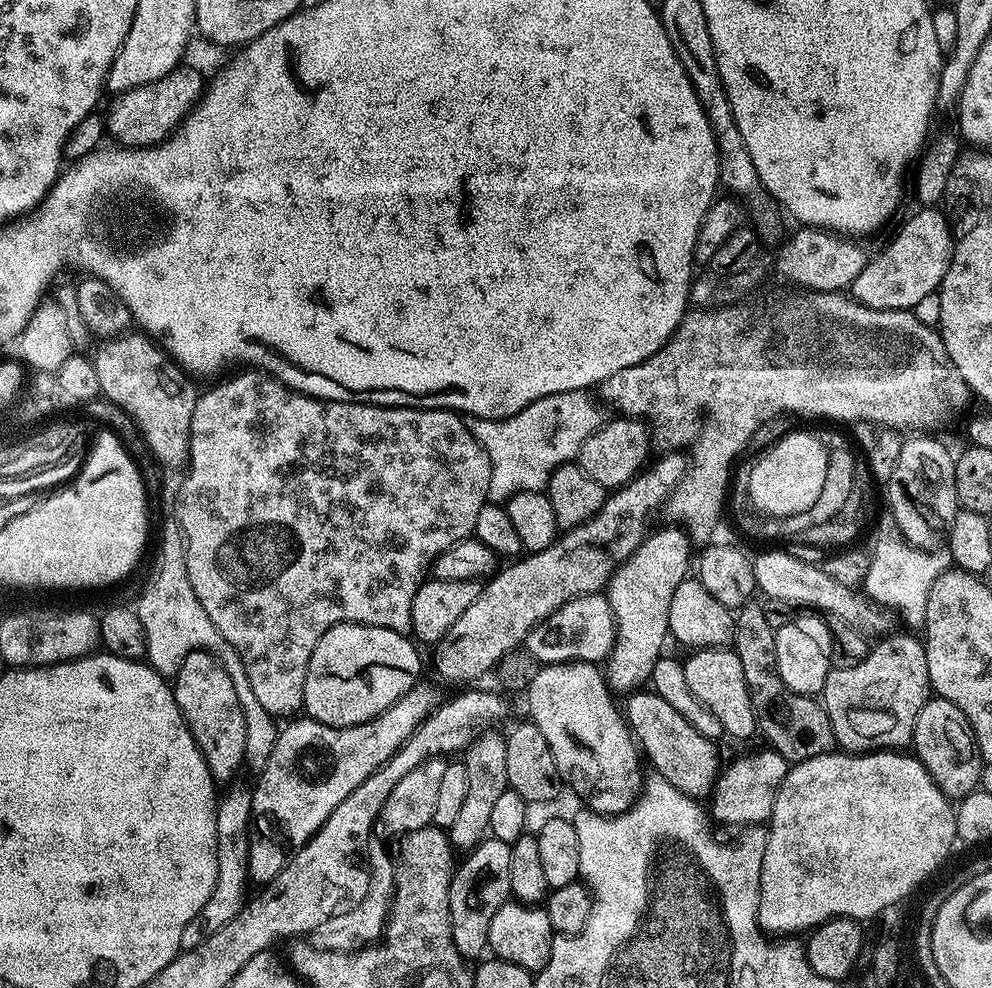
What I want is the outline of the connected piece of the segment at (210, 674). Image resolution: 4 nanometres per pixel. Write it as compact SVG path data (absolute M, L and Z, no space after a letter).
M191 652L182 662L182 666L171 681L172 693L178 702L178 710L184 715L184 721L204 755L206 766L213 780L232 782L237 779L236 771L241 771L246 746L246 718L242 714L242 706L238 702L238 694L234 694L234 682L230 682L230 674L220 665L219 660L210 652Z

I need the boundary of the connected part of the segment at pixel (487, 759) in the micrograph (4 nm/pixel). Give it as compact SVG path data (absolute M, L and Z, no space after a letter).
M481 731L463 753L462 762L466 766L466 798L462 810L448 827L448 839L455 849L471 850L485 839L490 826L490 814L496 801L509 788L506 778L506 739L496 732Z

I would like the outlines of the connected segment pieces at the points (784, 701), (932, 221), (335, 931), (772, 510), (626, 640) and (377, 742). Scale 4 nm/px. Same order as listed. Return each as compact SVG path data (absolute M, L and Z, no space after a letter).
M749 602L735 613L736 633L732 639L738 662L742 662L742 674L746 674L746 686L750 690L752 705L756 711L759 735L765 736L773 752L789 762L821 756L837 747L834 730L830 726L830 714L815 696L803 696L786 686L776 669L776 629L766 622L763 607Z
M922 206L918 208L908 220L908 229L900 229L892 240L892 248L884 248L876 257L869 259L864 265L862 274L854 278L850 285L850 295L856 300L880 310L890 308L904 311L915 309L915 306L926 294L937 291L946 270L952 264L955 240L949 228L943 209L936 206Z
M374 834L364 842L366 895L360 904L365 908L365 912L345 911L341 916L330 917L314 934L319 947L327 948L328 951L355 951L363 944L373 943L381 937L395 889L395 865L393 857L391 860L379 836Z
M811 431L792 432L784 436L769 452L756 460L748 472L748 496L751 507L765 516L802 514L818 502L822 482L826 482L826 462L829 451Z
M667 526L661 532L645 535L644 540L624 563L613 573L608 582L606 595L612 616L616 620L616 640L612 644L612 652L606 661L606 679L613 693L631 694L643 689L651 681L654 662L665 655L664 643L669 643L670 602L674 598L674 590L689 575L688 558L693 547L687 533L678 526Z
M418 682L398 702L394 702L382 714L372 720L355 724L349 728L331 728L311 718L292 718L276 733L274 750L266 762L266 770L255 777L252 788L252 825L248 831L250 850L248 851L248 875L257 885L268 884L288 865L288 860L320 831L321 826L334 814L334 810L347 796L374 770L378 770L414 734L414 730L437 707L436 688L432 684Z

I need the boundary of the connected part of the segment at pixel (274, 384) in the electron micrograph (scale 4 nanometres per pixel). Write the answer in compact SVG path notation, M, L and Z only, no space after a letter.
M240 370L232 375L224 378L229 378L229 380L214 385L209 392L201 391L197 395L194 414L190 418L190 446L188 447L188 463L186 465L188 477L185 478L184 485L180 488L180 505L177 506L174 516L179 520L180 530L184 533L186 574L190 578L190 586L194 586L194 594L198 594L198 602L202 602L202 610L206 610L206 614L210 614L210 622L214 622L214 626L218 626L218 634L222 634L222 638L226 638L226 642L230 642L230 646L234 646L238 658L242 658L246 678L250 678L250 690L254 690L254 698L258 698L262 710L266 710L271 716L277 718L292 718L304 707L306 670L310 666L314 646L318 646L318 642L322 642L322 634L326 634L326 630L330 630L335 624L351 622L369 624L375 628L385 628L405 634L411 633L410 610L414 606L414 594L418 594L418 590L423 586L434 561L446 550L450 550L450 546L469 539L475 533L478 510L482 510L482 506L489 503L488 491L492 477L492 463L486 450L474 438L474 434L470 434L467 423L451 410L443 408L386 408L383 404L354 404L351 400L317 400L315 396L305 396L302 392L295 392L294 389L287 388L282 381L270 375L269 372Z

